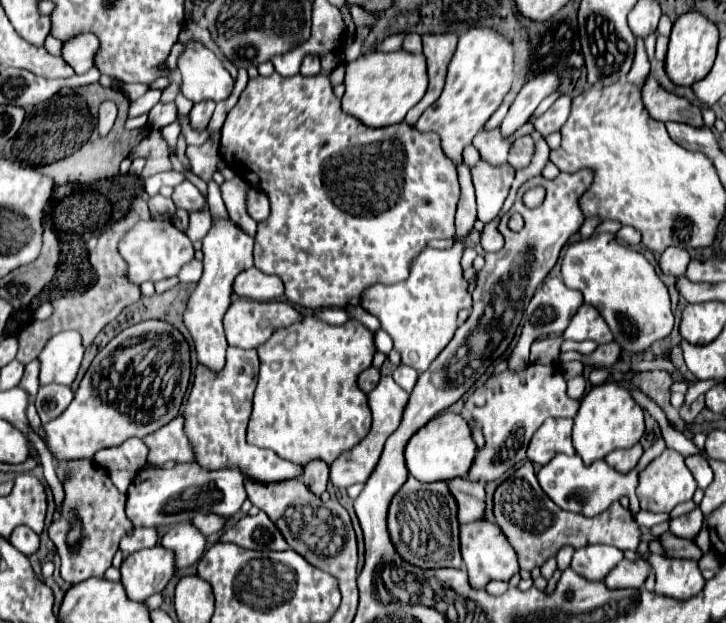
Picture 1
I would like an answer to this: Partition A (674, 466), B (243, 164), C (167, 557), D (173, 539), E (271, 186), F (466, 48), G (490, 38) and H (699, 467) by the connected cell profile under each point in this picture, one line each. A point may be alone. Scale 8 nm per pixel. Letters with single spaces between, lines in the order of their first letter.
A
B E
C
D
F G
H

